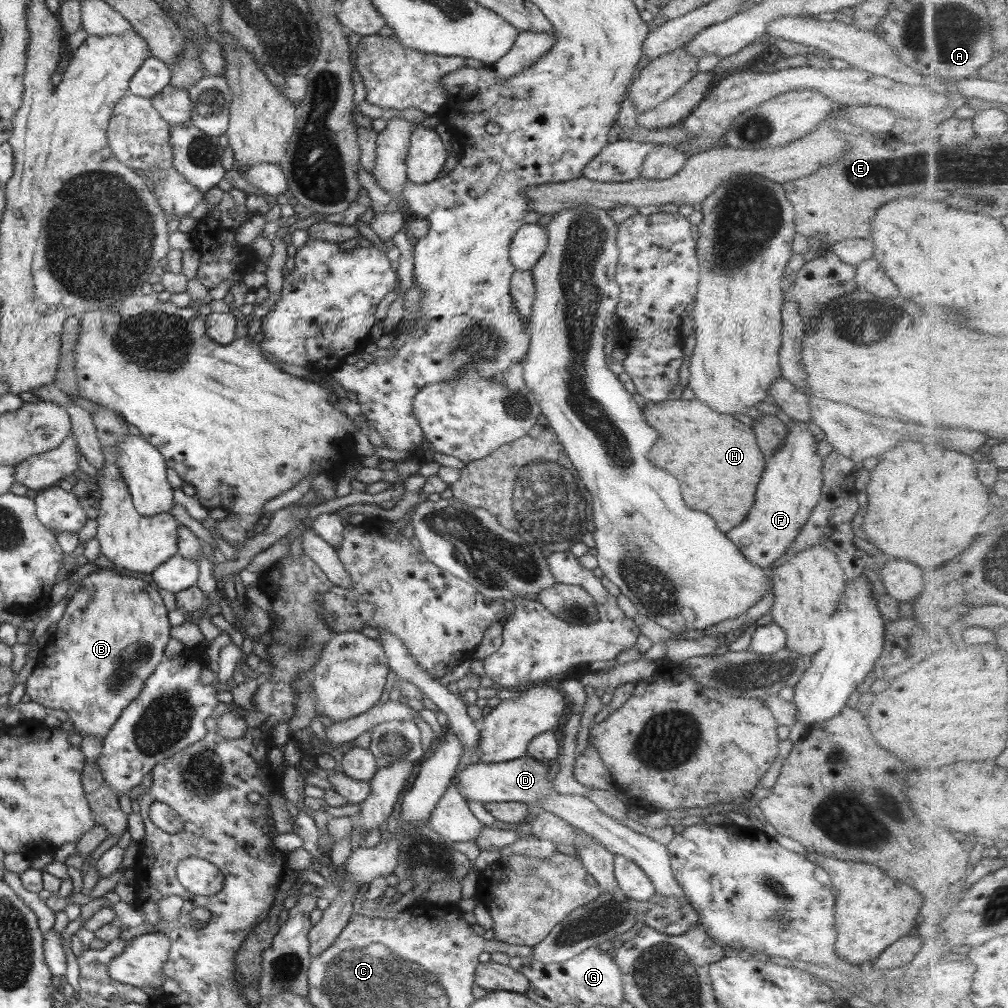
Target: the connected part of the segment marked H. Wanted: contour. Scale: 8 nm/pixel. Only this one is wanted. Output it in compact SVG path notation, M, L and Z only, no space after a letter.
M668 398L659 403L649 401L646 402L643 412L648 420L647 423L652 428L656 428L660 436L654 448L650 448L648 460L658 468L668 470L680 480L682 496L688 508L710 514L716 520L720 532L728 532L734 526L738 526L748 516L748 510L754 504L754 492L756 492L756 486L760 482L760 476L766 464L764 454L760 454L758 450L754 430L738 422L732 415L724 416L724 414L714 412L710 406L696 398L692 400Z

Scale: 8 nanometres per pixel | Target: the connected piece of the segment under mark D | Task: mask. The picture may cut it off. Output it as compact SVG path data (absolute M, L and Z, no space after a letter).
M524 756L517 760L502 763L483 764L474 762L468 768L458 771L452 778L456 789L467 801L482 803L514 801L529 805L534 812L545 811L562 818L568 825L594 837L613 855L620 855L636 863L654 884L655 892L662 897L676 898L687 902L682 887L674 878L667 846L643 834L623 826L618 820L603 814L588 798L576 795L559 794L554 791L553 778L549 777L549 764L537 762Z

